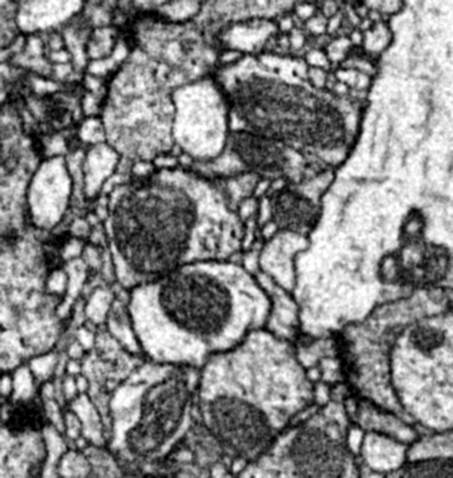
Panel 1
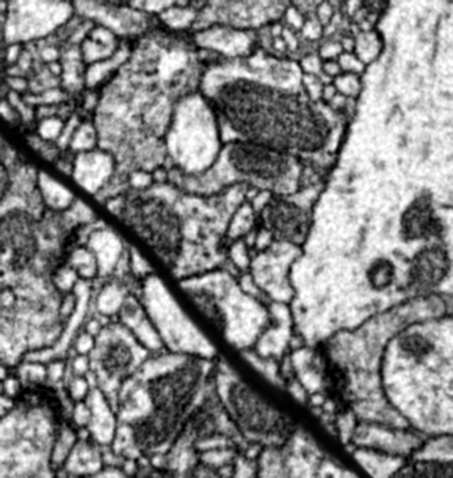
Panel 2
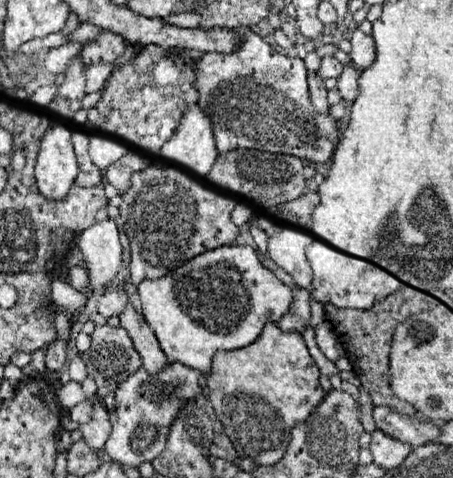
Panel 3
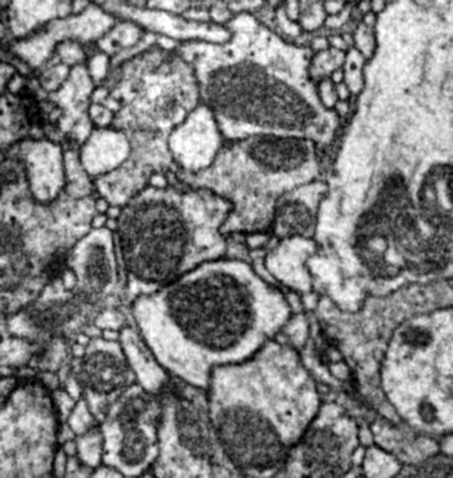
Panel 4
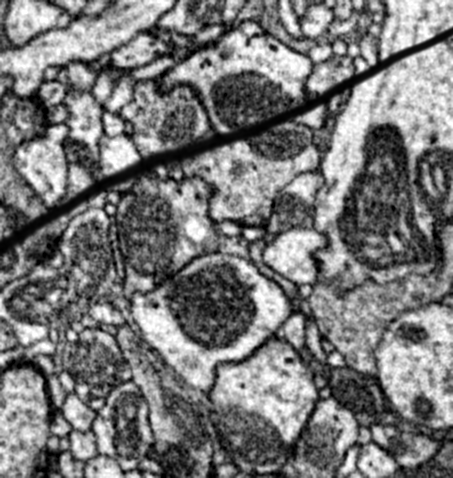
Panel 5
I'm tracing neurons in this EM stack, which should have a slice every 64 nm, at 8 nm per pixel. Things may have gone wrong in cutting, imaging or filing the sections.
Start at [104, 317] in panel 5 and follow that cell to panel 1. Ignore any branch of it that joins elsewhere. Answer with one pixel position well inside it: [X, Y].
[97, 310]

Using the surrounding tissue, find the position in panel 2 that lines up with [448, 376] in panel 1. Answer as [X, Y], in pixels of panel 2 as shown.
[444, 381]

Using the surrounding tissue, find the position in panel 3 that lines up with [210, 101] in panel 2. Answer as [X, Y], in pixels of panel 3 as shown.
[210, 105]

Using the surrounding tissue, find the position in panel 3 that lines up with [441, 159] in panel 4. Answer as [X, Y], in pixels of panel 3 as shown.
[436, 169]

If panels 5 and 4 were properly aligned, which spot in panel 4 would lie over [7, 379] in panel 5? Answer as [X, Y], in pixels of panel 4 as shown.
[15, 394]

